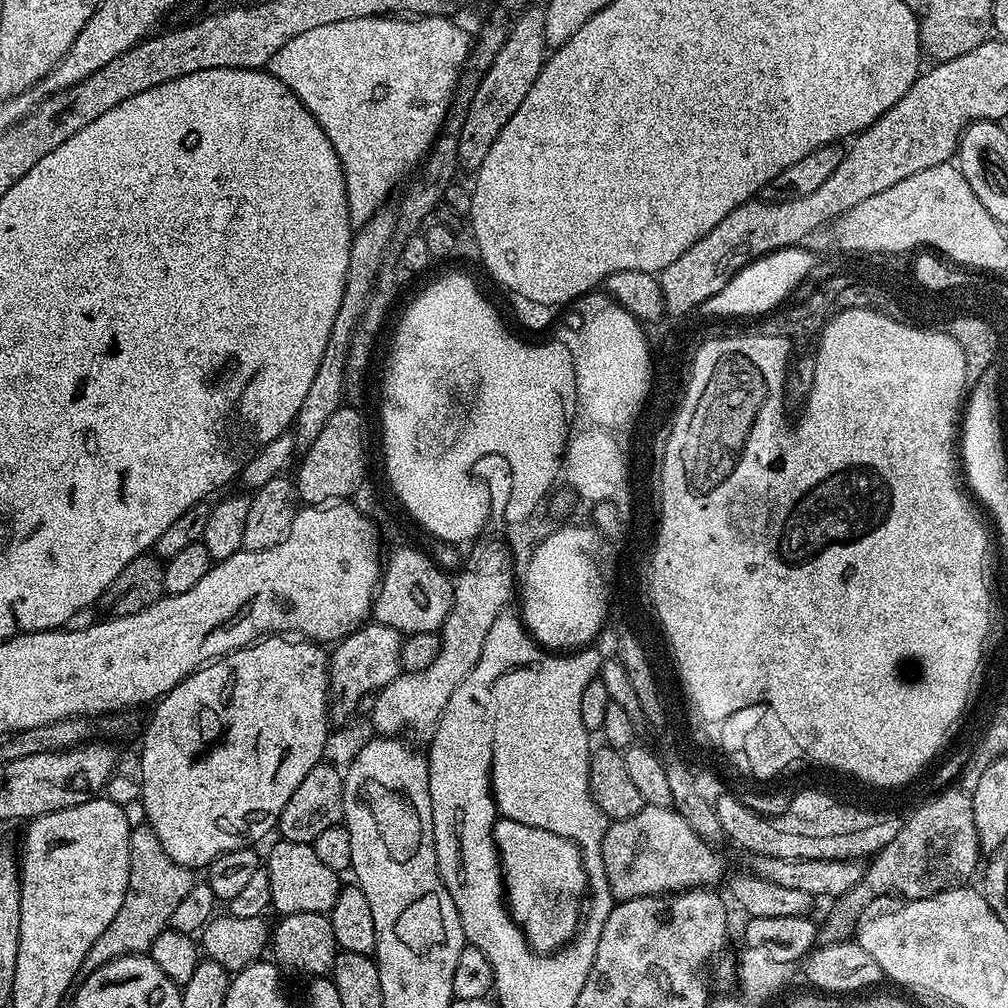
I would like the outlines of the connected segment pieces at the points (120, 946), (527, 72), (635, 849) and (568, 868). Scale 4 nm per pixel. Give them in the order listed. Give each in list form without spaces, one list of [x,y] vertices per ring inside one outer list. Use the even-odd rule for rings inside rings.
[[[147,822],[137,823],[130,834],[130,878],[126,898],[122,902],[122,910],[102,930],[102,938],[90,946],[90,954],[86,954],[83,971],[90,973],[101,968],[106,962],[117,960],[123,956],[144,954],[151,949],[154,938],[171,925],[175,908],[182,903],[182,898],[190,894],[194,883],[193,869],[182,866],[162,850],[162,842],[158,842],[158,834]]]
[[[540,10],[526,11],[521,11],[520,21],[516,20],[509,27],[505,44],[494,58],[493,65],[486,71],[474,100],[470,103],[466,122],[463,123],[462,132],[457,138],[457,158],[461,169],[475,170],[482,166],[490,146],[494,146],[494,138],[498,138],[502,126],[506,126],[510,114],[514,114],[514,110],[522,106],[522,98],[526,98],[530,86],[534,86],[538,74],[544,68],[544,14]]]
[[[645,804],[638,814],[609,823],[602,838],[602,862],[608,885],[617,901],[633,900],[643,896],[663,896],[688,892],[692,888],[712,888],[720,879],[723,881],[724,860],[712,847],[713,845],[704,837],[690,830],[690,822],[686,822],[686,818],[682,818],[682,814],[675,808],[663,809]]]
[[[500,822],[494,830],[494,838],[498,838],[502,848],[508,876],[506,894],[512,898],[512,912],[510,916],[504,916],[504,920],[520,932],[520,940],[524,940],[524,948],[528,948],[528,956],[536,956],[536,960],[556,960],[560,952],[568,952],[568,948],[580,940],[580,932],[584,932],[584,924],[588,924],[584,895],[586,888],[596,888],[596,880],[592,880],[592,872],[588,872],[584,844],[580,844],[580,840],[556,838],[512,822]],[[527,892],[533,900],[524,897]],[[548,895],[556,899],[553,904],[543,900],[543,896]]]

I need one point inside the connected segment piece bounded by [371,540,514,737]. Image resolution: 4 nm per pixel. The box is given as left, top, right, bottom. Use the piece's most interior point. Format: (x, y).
(415, 700)

